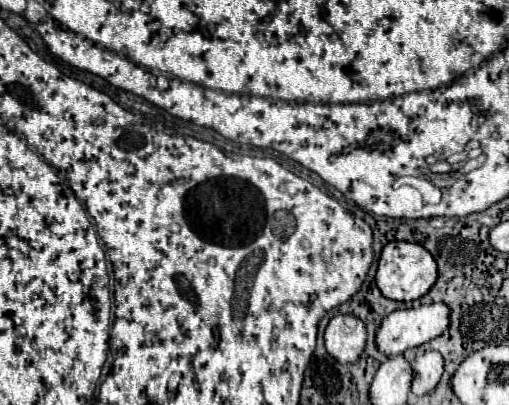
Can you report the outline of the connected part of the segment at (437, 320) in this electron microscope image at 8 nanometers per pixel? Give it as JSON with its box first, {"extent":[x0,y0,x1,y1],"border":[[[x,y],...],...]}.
{"extent":[377,302,451,356],"border":[[[443,302],[439,304],[421,304],[415,308],[407,308],[407,310],[395,310],[391,312],[379,326],[377,330],[377,348],[381,352],[385,352],[387,356],[397,356],[403,354],[407,348],[415,348],[421,346],[437,336],[441,336],[447,328],[449,328],[449,316],[451,316],[451,308]]]}

